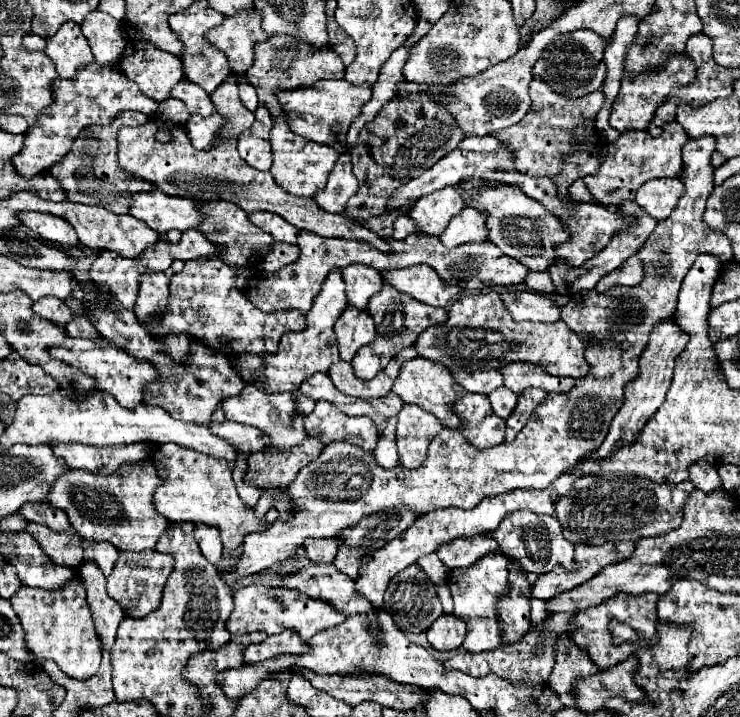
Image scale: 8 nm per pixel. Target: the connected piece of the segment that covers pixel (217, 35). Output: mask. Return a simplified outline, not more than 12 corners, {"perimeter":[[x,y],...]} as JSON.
{"perimeter":[[257,9],[225,17],[205,39],[233,75],[253,65],[255,43],[271,39]]}

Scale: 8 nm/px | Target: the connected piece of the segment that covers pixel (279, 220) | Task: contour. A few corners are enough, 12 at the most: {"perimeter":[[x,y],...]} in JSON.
{"perimeter":[[267,211],[249,213],[249,221],[275,241],[295,243],[297,227]]}

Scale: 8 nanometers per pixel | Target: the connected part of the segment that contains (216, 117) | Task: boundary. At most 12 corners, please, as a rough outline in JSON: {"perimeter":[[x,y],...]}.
{"perimeter":[[219,113],[191,115],[187,135],[195,149],[209,151],[227,121]]}

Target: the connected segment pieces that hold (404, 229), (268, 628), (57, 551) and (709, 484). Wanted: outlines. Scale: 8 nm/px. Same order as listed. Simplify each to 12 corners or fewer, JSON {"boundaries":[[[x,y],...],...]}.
{"boundaries":[[[405,215],[393,223],[391,239],[405,239],[415,225]],[[247,585],[233,595],[231,635],[285,629],[303,641],[345,621],[325,599]],[[27,523],[53,563],[77,569],[83,537]],[[705,459],[689,467],[695,489],[721,487],[717,467]]]}

